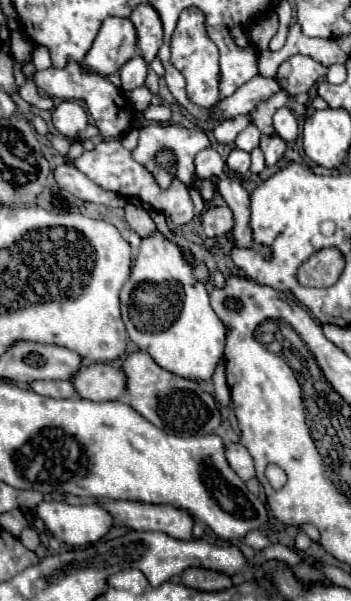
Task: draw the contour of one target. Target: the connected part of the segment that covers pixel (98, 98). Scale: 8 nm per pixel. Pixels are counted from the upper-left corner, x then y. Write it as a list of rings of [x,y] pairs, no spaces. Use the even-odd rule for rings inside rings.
[[[69,63],[63,69],[51,67],[51,69],[45,69],[45,71],[35,71],[31,75],[31,79],[35,81],[35,85],[41,91],[45,91],[51,97],[57,97],[57,99],[83,99],[87,103],[89,115],[93,117],[93,121],[99,127],[103,137],[119,139],[119,137],[125,135],[125,131],[129,131],[133,107],[129,107],[129,101],[121,95],[121,91],[113,83],[109,83],[107,77],[83,73],[79,63]]]

